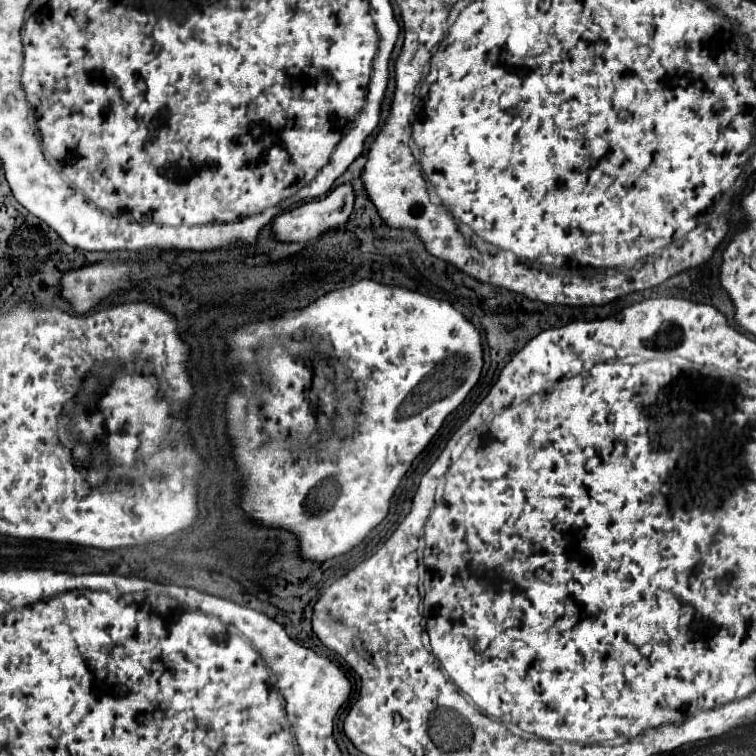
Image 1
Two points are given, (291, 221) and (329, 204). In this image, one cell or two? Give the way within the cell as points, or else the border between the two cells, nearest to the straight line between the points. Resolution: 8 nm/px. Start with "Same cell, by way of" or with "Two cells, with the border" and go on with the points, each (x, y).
Same cell, by way of (309, 212)

